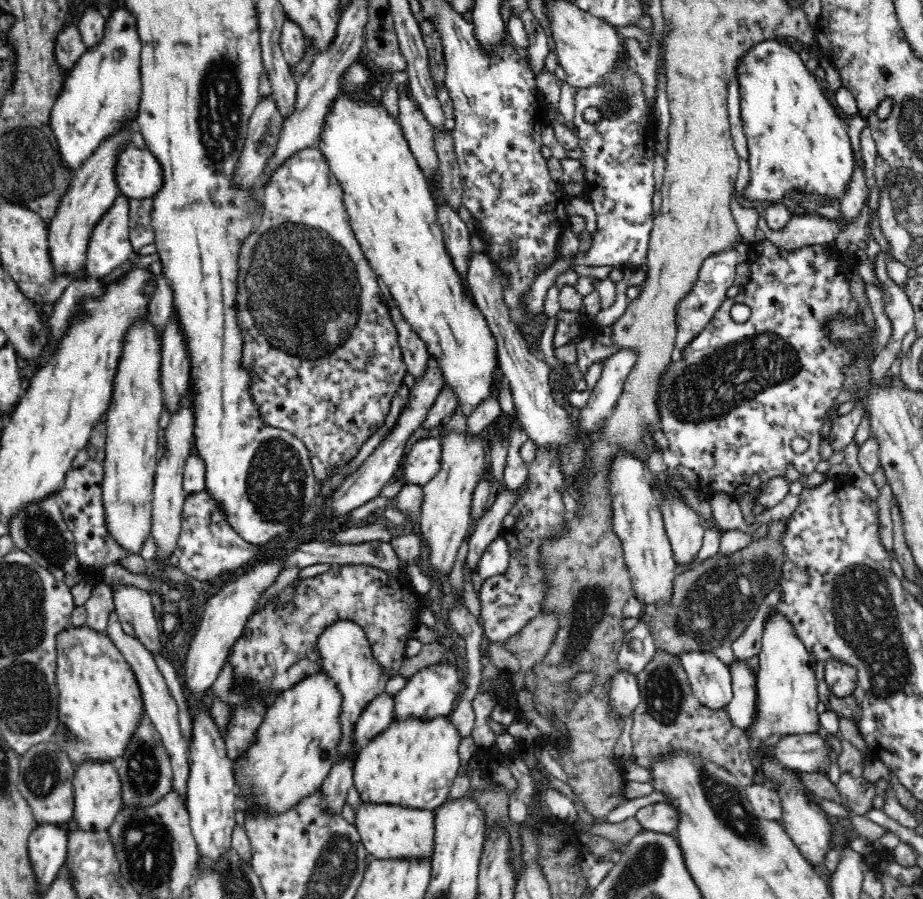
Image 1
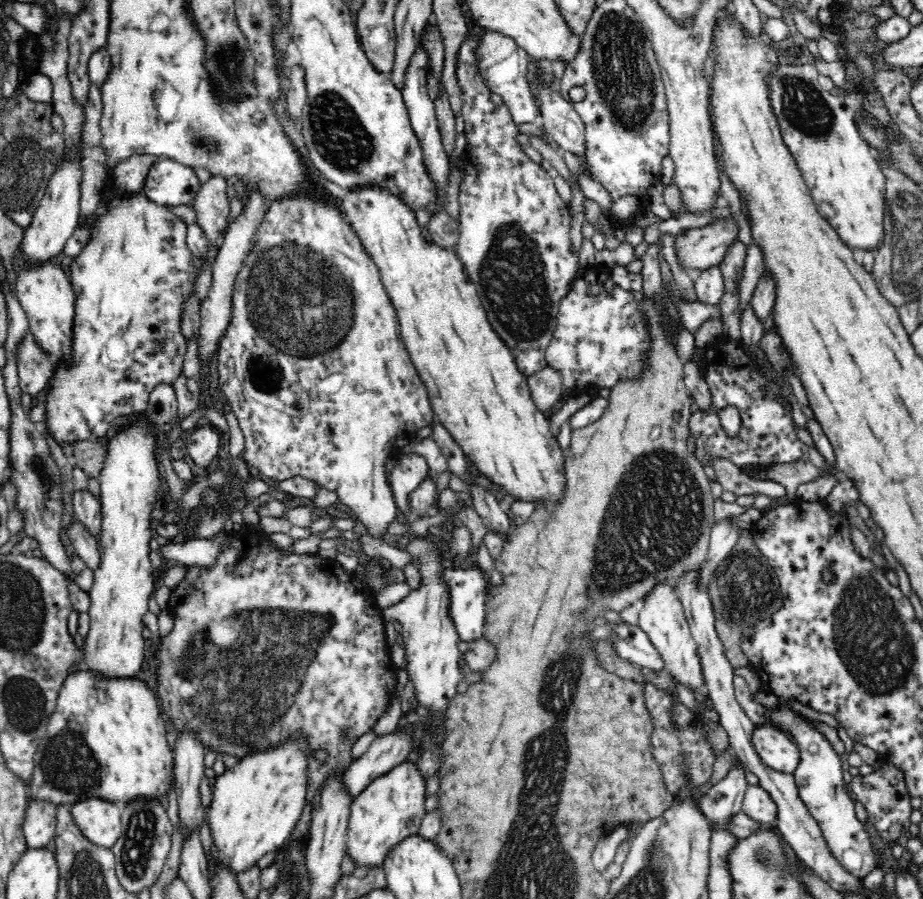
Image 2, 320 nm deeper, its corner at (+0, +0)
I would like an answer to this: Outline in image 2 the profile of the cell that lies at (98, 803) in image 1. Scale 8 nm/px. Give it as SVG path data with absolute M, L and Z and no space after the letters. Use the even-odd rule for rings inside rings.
M90 798L70 806L76 826L92 844L111 849L121 835L121 806Z

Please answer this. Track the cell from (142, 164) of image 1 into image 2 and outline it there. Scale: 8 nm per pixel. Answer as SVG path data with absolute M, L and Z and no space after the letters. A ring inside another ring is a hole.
M158 158L151 167L143 186L150 200L166 207L192 204L201 188L194 169L166 158Z

